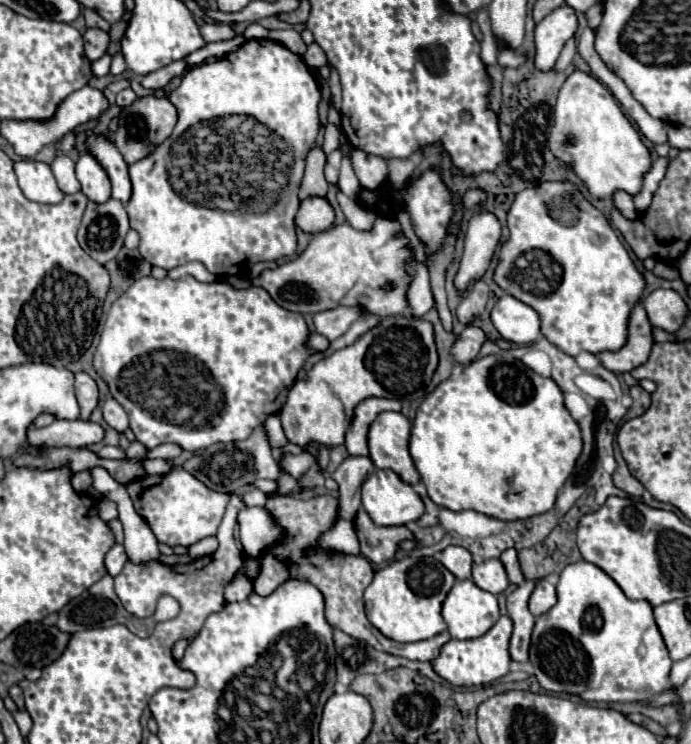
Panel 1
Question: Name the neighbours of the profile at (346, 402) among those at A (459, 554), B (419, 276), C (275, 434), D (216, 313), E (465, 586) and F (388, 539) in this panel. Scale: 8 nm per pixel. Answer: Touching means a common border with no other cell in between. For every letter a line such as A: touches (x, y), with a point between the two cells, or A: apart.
A: apart
B: touches (415, 316)
C: touches (283, 429)
D: touches (287, 396)
E: apart
F: apart

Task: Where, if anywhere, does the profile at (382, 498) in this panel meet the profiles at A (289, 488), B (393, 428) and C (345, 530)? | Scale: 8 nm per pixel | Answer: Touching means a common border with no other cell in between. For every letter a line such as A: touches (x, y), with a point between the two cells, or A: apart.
A: apart
B: touches (396, 474)
C: apart

